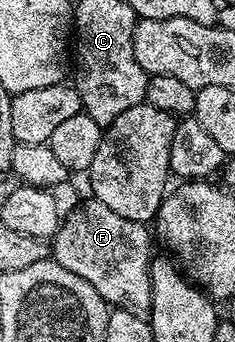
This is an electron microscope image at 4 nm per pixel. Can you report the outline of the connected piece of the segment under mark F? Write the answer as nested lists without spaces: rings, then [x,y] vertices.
[[[90,198],[88,202],[62,218],[61,227],[51,240],[53,262],[75,273],[75,277],[83,277],[83,281],[103,297],[106,305],[138,313],[148,312],[153,301],[153,282],[149,276],[150,228],[144,223],[119,217],[119,213],[107,209],[107,205],[98,199]]]

